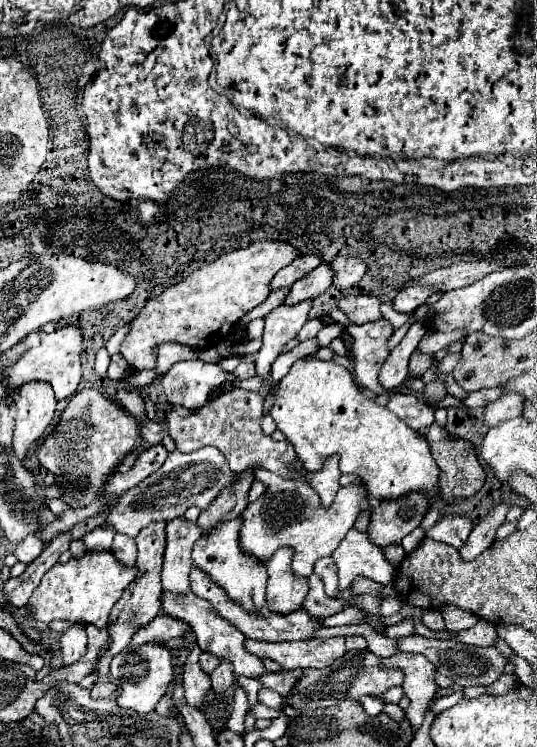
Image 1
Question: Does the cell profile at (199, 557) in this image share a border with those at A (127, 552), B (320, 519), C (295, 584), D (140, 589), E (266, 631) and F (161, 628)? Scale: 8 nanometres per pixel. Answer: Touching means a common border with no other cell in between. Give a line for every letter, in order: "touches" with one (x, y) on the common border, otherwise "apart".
A: apart
B: touches (240, 548)
C: touches (266, 584)
D: apart
E: touches (226, 592)
F: apart

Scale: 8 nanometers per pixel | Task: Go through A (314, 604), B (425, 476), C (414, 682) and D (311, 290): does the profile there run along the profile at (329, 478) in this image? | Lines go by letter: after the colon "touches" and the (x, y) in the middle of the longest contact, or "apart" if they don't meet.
A: apart
B: touches (323, 463)
C: apart
D: apart

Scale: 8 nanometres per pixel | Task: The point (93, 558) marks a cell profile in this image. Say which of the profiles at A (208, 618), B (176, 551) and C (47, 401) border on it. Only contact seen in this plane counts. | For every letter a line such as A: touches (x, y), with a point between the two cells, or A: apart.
A: apart
B: apart
C: apart

